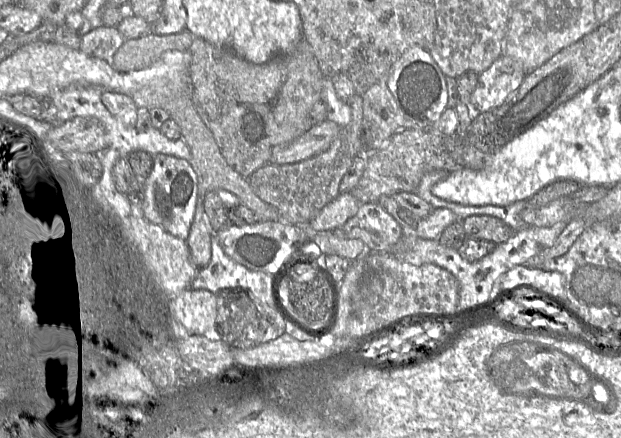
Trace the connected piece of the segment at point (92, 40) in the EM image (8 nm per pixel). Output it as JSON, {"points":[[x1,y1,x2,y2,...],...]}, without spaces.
{"points":[[101,25,92,28,80,39,80,50,86,55,109,61,120,47,124,38,117,27]]}

